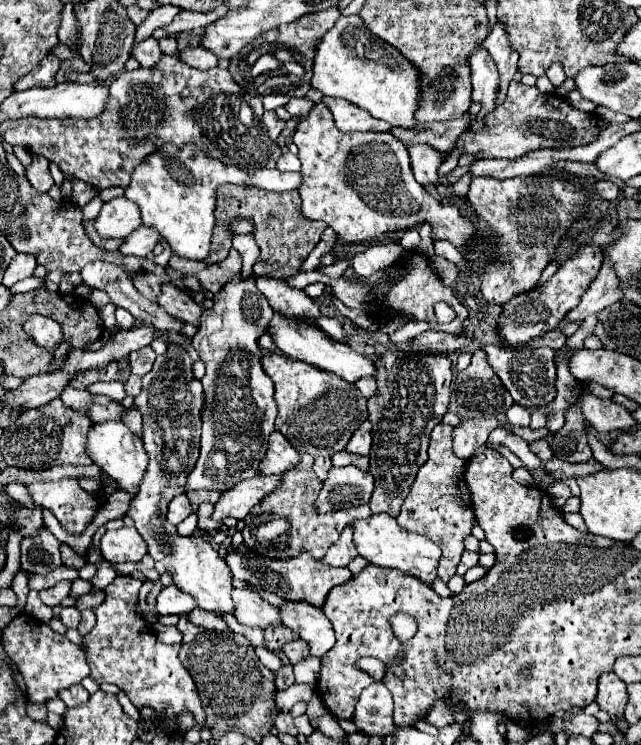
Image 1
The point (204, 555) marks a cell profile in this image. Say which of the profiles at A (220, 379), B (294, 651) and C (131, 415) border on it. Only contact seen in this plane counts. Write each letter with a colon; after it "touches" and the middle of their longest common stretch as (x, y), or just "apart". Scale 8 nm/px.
A: touches (200, 434)
B: apart
C: touches (142, 419)

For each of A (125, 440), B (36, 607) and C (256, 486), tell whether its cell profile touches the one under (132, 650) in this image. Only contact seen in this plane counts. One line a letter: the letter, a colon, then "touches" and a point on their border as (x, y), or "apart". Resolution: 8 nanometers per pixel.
A: apart
B: apart
C: apart

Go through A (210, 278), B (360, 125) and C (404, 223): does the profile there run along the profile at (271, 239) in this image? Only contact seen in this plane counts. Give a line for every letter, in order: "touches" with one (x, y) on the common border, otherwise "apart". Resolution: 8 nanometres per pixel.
A: touches (223, 259)
B: apart
C: touches (304, 215)

